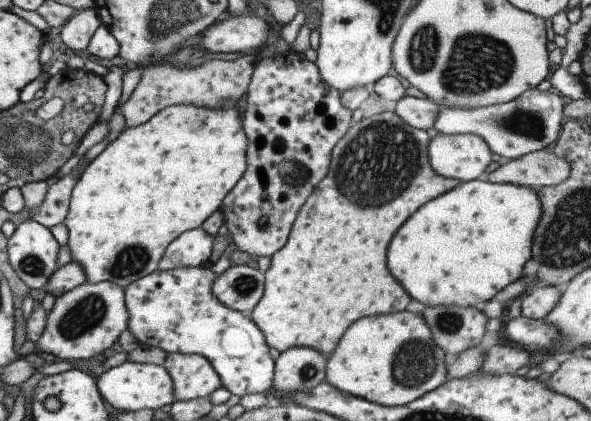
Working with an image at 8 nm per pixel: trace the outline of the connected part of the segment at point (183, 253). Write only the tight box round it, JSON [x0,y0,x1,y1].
[156,228,213,271]

